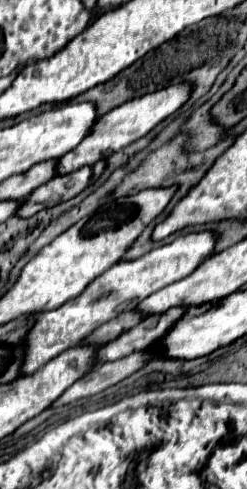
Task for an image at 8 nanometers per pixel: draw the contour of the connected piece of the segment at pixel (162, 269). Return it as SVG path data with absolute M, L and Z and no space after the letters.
M199 231L199 233L185 233L177 237L173 243L157 247L133 261L119 261L111 271L99 275L77 299L63 303L53 311L45 311L37 317L37 323L27 335L27 355L23 363L23 375L35 373L39 367L55 359L55 355L79 345L91 331L101 327L103 323L115 319L115 315L123 311L133 311L145 297L151 293L191 275L213 251L219 241L217 231Z

